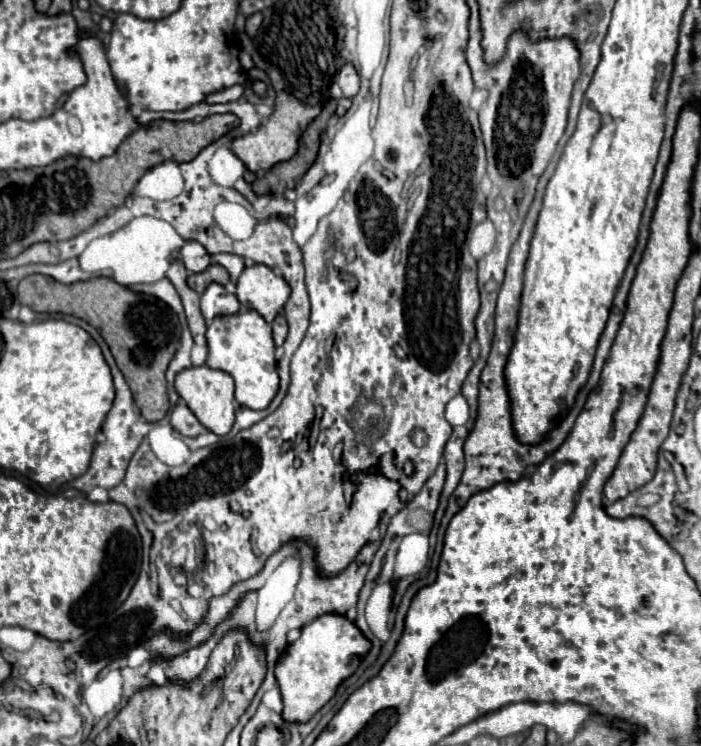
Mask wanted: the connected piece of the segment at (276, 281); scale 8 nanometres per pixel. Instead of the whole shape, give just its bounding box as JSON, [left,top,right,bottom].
[235,264,291,322]

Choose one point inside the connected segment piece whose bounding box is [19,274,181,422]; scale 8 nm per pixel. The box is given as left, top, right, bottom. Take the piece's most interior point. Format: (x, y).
(142, 332)

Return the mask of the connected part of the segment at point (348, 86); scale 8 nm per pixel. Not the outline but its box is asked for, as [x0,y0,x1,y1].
[337,64,361,98]

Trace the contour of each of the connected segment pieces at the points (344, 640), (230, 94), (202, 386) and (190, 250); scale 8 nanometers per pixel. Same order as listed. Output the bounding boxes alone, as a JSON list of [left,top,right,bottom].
[[275,614,371,722],[205,84,243,104],[175,366,235,436],[181,242,211,272]]

